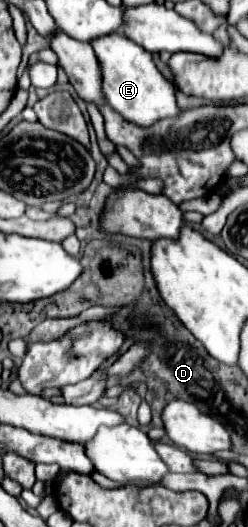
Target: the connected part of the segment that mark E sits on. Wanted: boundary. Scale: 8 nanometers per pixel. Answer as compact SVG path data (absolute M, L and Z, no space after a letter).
M122 33L96 37L94 41L90 41L90 45L94 47L94 53L102 69L102 95L106 103L114 111L118 111L124 119L130 119L142 127L148 127L158 119L174 117L180 113L176 105L174 87L156 69L152 55L144 47L138 47L138 43L134 43Z

